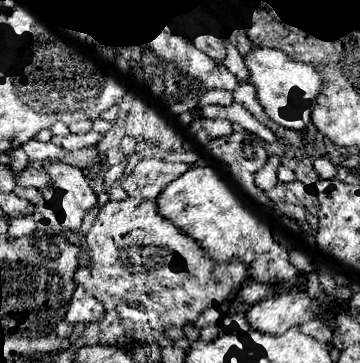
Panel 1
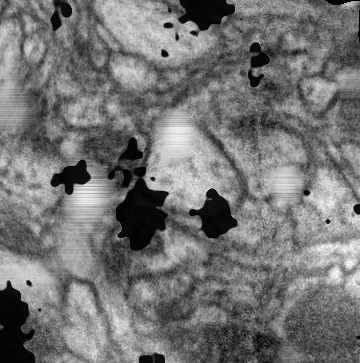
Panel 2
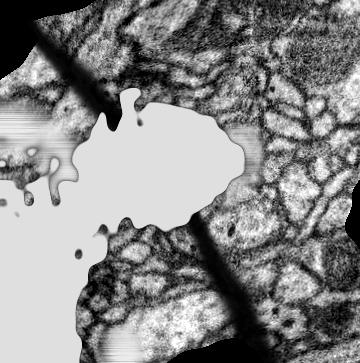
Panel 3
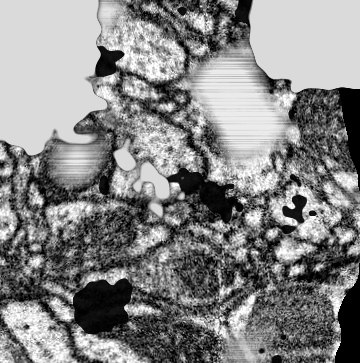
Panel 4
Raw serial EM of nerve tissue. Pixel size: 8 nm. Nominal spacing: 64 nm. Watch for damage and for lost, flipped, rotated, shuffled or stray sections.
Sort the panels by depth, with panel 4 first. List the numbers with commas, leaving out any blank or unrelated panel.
4, 1, 2, 3

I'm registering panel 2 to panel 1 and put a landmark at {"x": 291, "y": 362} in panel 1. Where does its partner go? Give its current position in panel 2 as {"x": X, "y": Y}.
{"x": 131, "y": 21}

